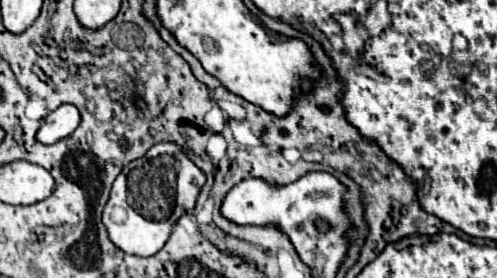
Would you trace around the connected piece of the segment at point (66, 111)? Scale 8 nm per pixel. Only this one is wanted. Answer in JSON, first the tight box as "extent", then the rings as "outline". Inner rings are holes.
{"extent":[36,105,80,145],"outline":[[[60,105],[56,111],[48,113],[48,117],[44,119],[42,127],[36,133],[36,139],[40,143],[50,145],[74,133],[78,125],[80,125],[80,111],[74,105]]]}

